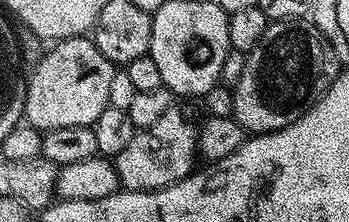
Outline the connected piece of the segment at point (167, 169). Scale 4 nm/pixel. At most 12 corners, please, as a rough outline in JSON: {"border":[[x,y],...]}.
{"border":[[174,105],[115,156],[122,188],[162,191],[199,163],[199,118]]}

